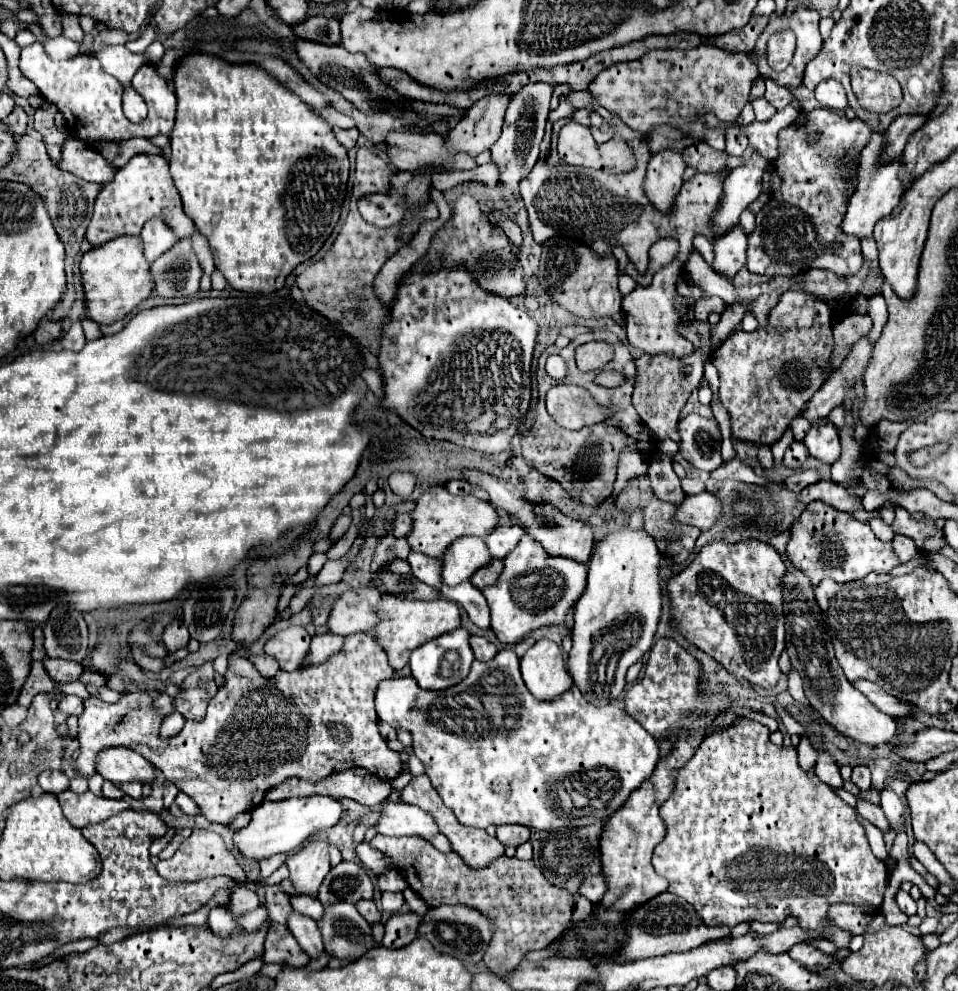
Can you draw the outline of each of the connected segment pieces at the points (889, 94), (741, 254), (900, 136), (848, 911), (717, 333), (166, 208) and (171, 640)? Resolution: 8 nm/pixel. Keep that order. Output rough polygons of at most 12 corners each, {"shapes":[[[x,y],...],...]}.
{"shapes":[[[855,67],[851,85],[869,113],[893,111],[903,99],[889,73]],[[735,225],[713,243],[713,269],[733,277],[745,265],[747,235]],[[899,115],[887,129],[889,151],[901,155],[927,115]],[[849,903],[829,909],[829,919],[853,935],[863,933],[875,911]],[[729,305],[719,325],[711,329],[713,347],[737,329],[745,315],[743,305]],[[137,155],[97,195],[87,241],[139,235],[161,217],[195,231],[159,155]],[[181,623],[165,629],[163,643],[169,653],[187,647],[189,631]]]}

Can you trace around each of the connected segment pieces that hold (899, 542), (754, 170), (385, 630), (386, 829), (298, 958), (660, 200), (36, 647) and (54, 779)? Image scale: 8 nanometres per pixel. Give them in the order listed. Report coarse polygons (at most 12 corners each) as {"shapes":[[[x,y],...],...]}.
{"shapes":[[[894,535],[892,547],[900,564],[918,553],[914,541]],[[759,151],[725,179],[725,207],[717,235],[739,223],[741,211],[759,197],[769,169]],[[393,599],[377,605],[371,635],[393,669],[415,647],[461,627],[447,599]],[[387,803],[377,829],[427,841],[439,835],[431,813]],[[271,923],[265,937],[265,963],[307,965],[285,925]],[[679,149],[651,155],[645,193],[665,211],[683,185]],[[34,629],[33,661],[43,660],[47,654],[43,646],[43,631]],[[43,771],[39,785],[45,793],[59,795],[69,787],[61,771]]]}

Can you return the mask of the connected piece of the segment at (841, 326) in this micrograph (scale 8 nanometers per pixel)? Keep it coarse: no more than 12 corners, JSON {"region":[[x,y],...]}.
{"region":[[847,315],[833,327],[837,349],[833,369],[857,335],[869,333],[873,321]]}

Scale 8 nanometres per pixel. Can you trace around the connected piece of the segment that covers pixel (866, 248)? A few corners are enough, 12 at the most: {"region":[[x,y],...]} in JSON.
{"region":[[861,239],[863,257],[877,267],[875,239]]}

